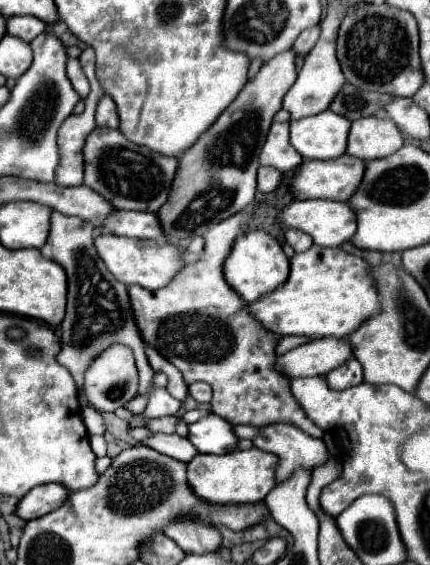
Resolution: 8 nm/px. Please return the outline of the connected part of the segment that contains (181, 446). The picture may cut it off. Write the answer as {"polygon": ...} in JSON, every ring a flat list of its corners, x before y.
{"polygon":[[151,433,149,437,145,437,141,441,143,445,163,453,163,455,169,455,173,459,179,459,179,461,191,461,195,455,197,455,197,449,189,443,189,439,185,437,179,437,177,433,173,435,167,435,167,433]]}

